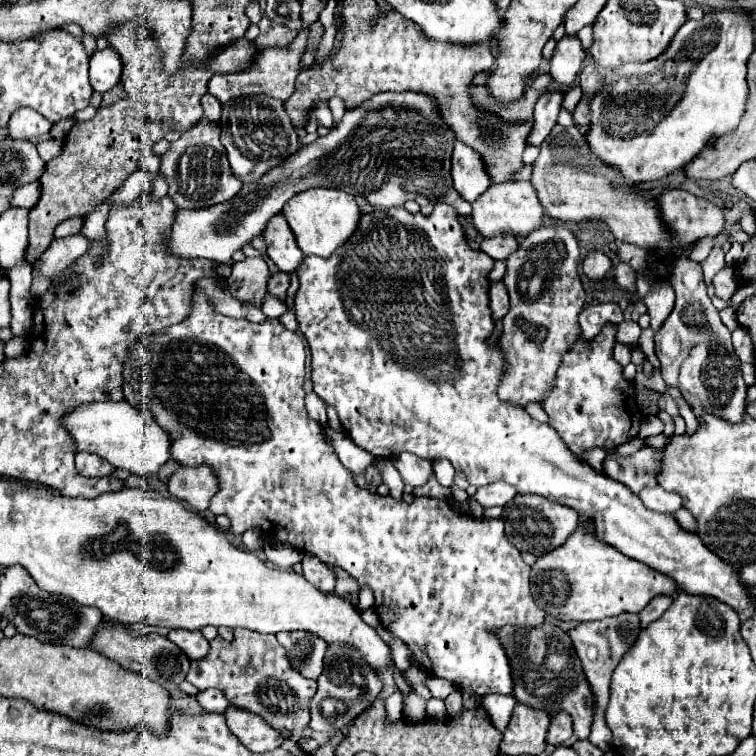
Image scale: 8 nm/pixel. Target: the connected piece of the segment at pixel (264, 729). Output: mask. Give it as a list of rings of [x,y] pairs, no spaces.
[[[230,706],[226,712],[226,724],[230,732],[250,750],[250,752],[268,752],[278,748],[286,738],[282,732],[268,728],[260,716],[252,712],[244,712],[242,708]]]

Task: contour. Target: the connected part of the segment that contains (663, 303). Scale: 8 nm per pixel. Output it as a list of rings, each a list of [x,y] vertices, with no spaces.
[[[660,280],[660,282],[646,294],[644,304],[646,304],[646,308],[648,308],[650,326],[652,326],[654,332],[664,324],[666,316],[668,316],[670,310],[674,308],[674,300],[676,300],[676,296],[674,296],[674,290],[672,290],[672,286],[668,284],[668,280]]]

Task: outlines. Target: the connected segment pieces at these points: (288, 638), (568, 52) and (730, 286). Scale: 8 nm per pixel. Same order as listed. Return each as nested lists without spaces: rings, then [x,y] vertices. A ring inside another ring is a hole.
[[[280,632],[278,642],[286,648],[290,662],[298,668],[304,678],[316,680],[324,668],[326,644],[310,632]]]
[[[562,36],[550,58],[552,78],[564,86],[572,86],[578,72],[582,70],[582,60],[584,60],[584,48],[578,36]]]
[[[724,266],[716,276],[714,276],[714,288],[716,288],[716,296],[722,300],[730,300],[734,290],[738,288],[738,282],[734,278],[734,270],[730,266]]]

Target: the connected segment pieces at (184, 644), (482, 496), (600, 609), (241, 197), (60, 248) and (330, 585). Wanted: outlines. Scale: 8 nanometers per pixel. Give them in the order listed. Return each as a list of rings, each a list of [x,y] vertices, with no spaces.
[[[184,628],[170,630],[168,640],[172,640],[178,648],[182,648],[190,656],[190,660],[200,660],[210,650],[208,640],[200,632],[188,632]]]
[[[496,482],[490,486],[478,488],[470,500],[480,502],[484,508],[492,508],[492,506],[506,506],[514,496],[516,496],[516,490],[512,486],[508,486],[506,482]]]
[[[578,526],[560,548],[538,556],[532,566],[530,592],[536,604],[550,616],[564,622],[590,622],[618,616],[620,612],[640,612],[654,596],[676,594],[678,588],[668,576],[620,554]]]
[[[416,92],[378,94],[378,106],[370,104],[370,108],[360,106],[354,110],[346,110],[342,122],[338,122],[328,136],[322,136],[312,144],[302,144],[294,156],[290,156],[288,160],[284,160],[284,164],[266,172],[260,178],[260,182],[244,184],[240,194],[230,202],[212,208],[200,208],[200,210],[180,210],[172,226],[170,250],[172,254],[182,258],[206,258],[212,262],[230,264],[232,254],[242,246],[246,246],[254,236],[260,236],[268,220],[280,214],[280,208],[284,208],[286,200],[290,200],[300,192],[306,192],[308,188],[340,188],[352,196],[364,196],[372,206],[382,210],[392,206],[402,206],[406,200],[414,200],[420,206],[428,206],[428,204],[434,206],[444,202],[454,206],[456,212],[470,222],[470,226],[464,226],[464,232],[466,238],[472,240],[478,236],[476,228],[472,226],[472,206],[466,200],[462,200],[452,188],[452,178],[450,178],[452,148],[454,148],[454,134],[446,124],[442,124],[438,116],[438,106],[434,104],[432,98]]]
[[[82,234],[54,240],[50,248],[42,254],[42,258],[36,262],[36,266],[40,266],[40,272],[50,280],[50,276],[58,274],[66,264],[72,264],[76,256],[82,256],[88,250],[86,246],[88,246],[88,238]]]
[[[306,554],[304,560],[302,560],[302,568],[304,568],[304,572],[302,572],[304,578],[306,578],[312,586],[316,586],[316,588],[322,590],[322,592],[332,592],[332,590],[334,590],[334,584],[336,584],[334,572],[330,572],[320,558]]]

